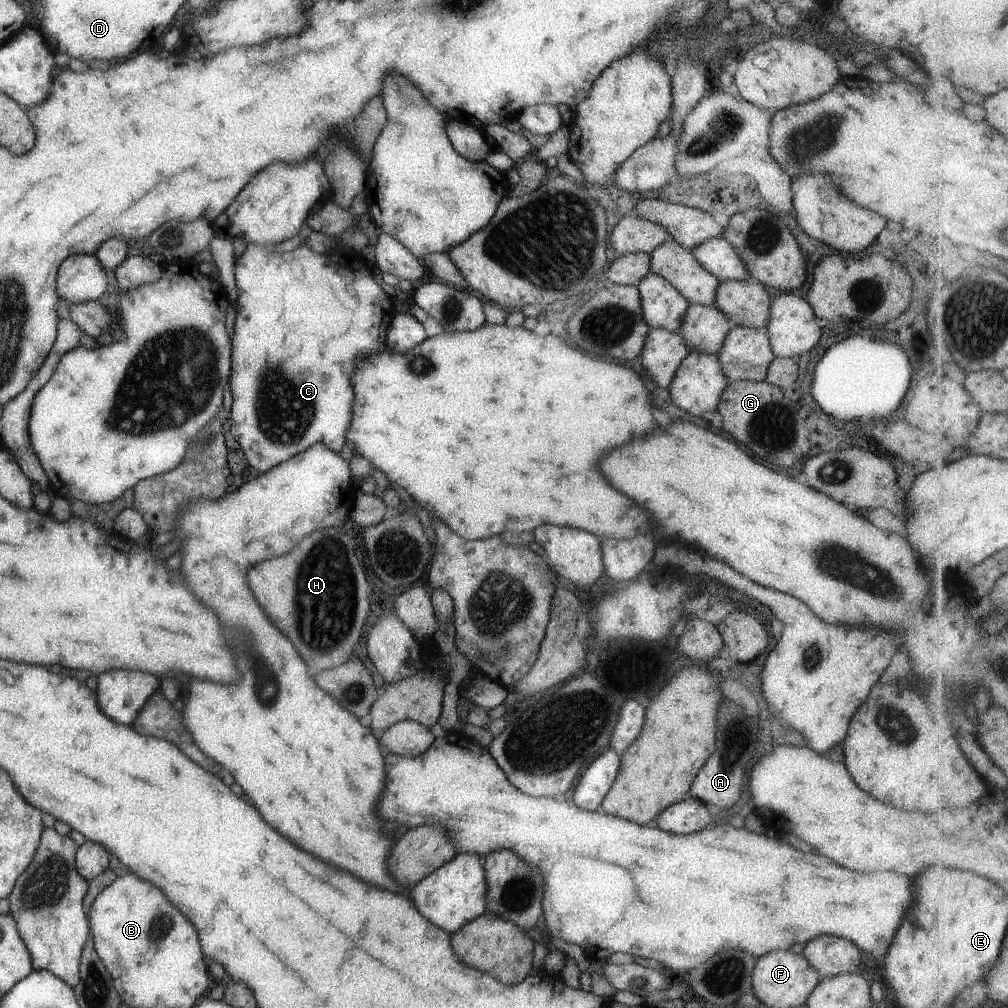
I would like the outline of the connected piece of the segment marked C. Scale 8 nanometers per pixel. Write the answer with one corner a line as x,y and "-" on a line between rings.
245,244
245,250
236,261
233,260
233,276
237,284
237,312
233,326
233,352
231,352
231,376
229,376
229,388
232,394
230,412
231,426
229,432
234,440
239,444
247,465
255,468
260,473
264,473
276,464
286,461
297,453
307,450
311,445
319,443
331,451
339,453
344,445
344,432
347,428
352,413
353,393
350,385
350,372
356,367
359,359
364,359
369,355
376,355
386,348
385,333
386,322
383,320
385,314
390,314
389,304
391,300
373,279
373,268
361,262
361,258
353,258
351,264
340,263
327,254
319,254
311,249
300,246
291,251
274,252
275,244

